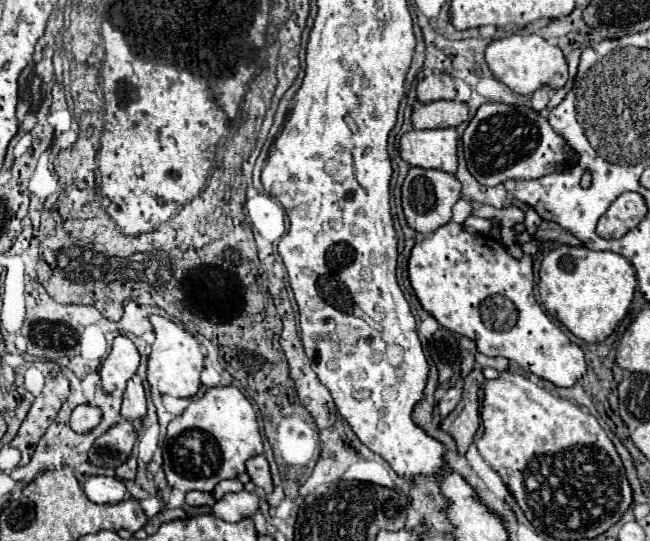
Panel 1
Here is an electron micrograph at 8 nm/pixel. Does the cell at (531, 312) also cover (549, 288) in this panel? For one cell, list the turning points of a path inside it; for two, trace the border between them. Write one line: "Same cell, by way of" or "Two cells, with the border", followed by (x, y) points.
Two cells, with the border (539, 299), (544, 310), (548, 312), (548, 316), (557, 321), (559, 325), (562, 325), (565, 331), (575, 340)

